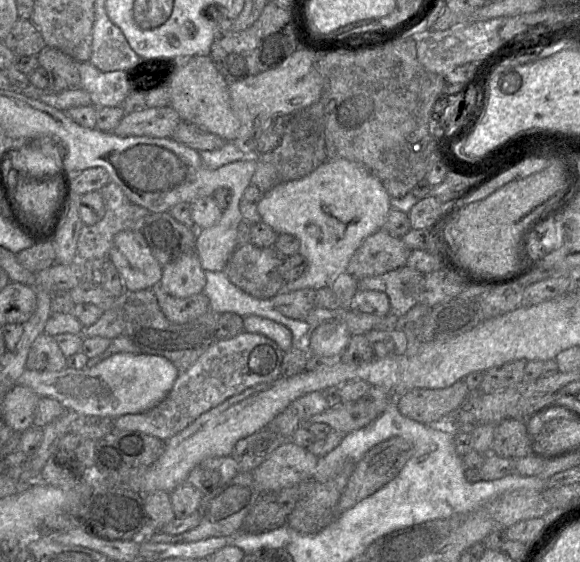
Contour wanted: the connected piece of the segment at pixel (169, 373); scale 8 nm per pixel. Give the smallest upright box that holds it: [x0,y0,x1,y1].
[17,353,179,418]

